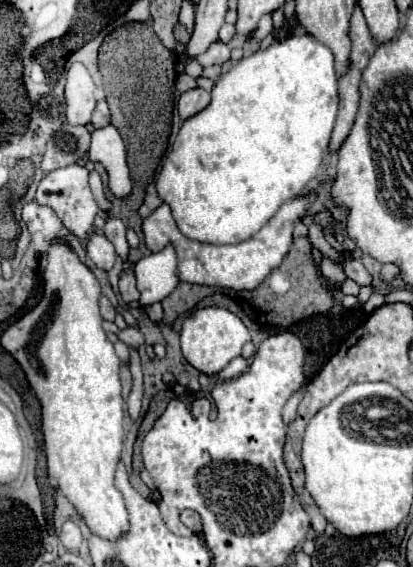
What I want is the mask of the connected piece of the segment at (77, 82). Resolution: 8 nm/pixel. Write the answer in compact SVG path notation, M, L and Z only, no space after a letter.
M74 63L66 83L66 119L70 125L88 125L96 107L94 81L82 63Z

